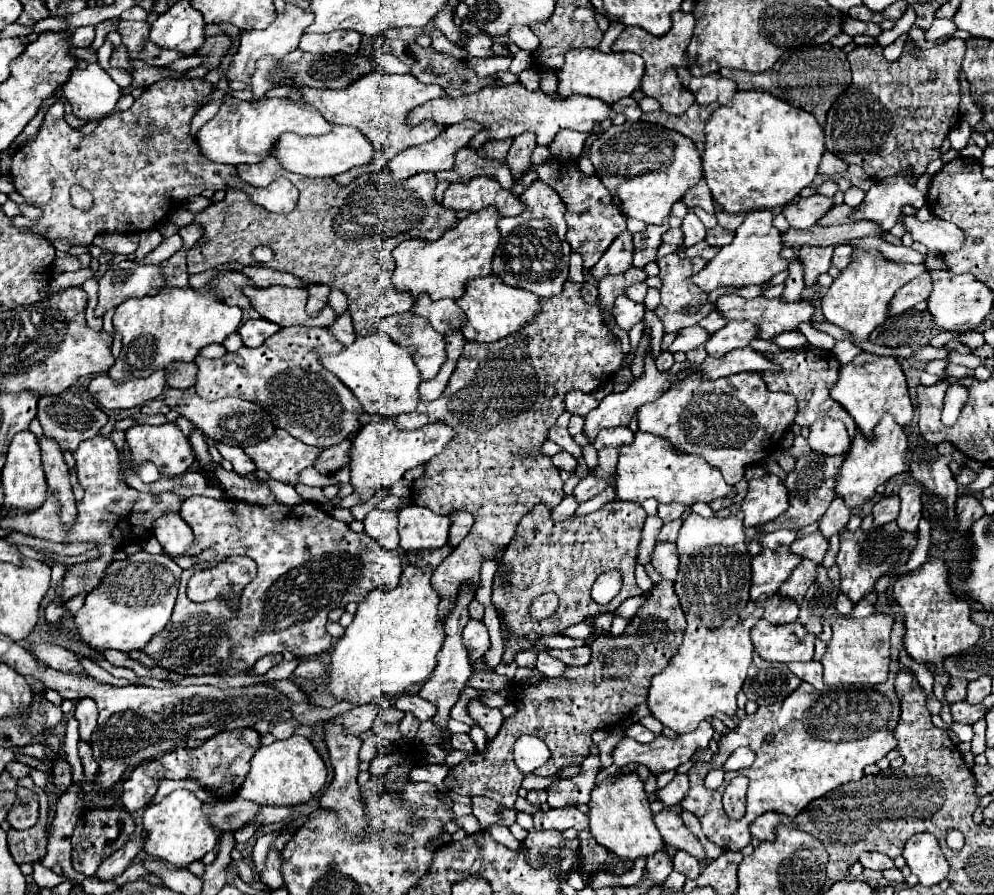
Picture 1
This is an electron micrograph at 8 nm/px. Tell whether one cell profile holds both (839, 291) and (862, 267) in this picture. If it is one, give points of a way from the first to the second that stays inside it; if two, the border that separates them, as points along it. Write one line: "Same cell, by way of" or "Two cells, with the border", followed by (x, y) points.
Same cell, by way of (856, 282)

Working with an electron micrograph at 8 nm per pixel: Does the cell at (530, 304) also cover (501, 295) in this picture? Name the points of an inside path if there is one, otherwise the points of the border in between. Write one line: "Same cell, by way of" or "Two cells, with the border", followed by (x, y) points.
Same cell, by way of (516, 306)

